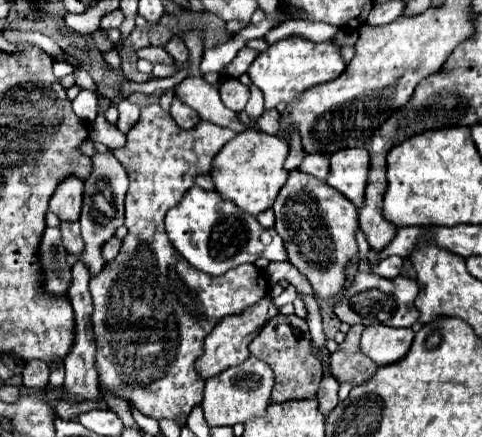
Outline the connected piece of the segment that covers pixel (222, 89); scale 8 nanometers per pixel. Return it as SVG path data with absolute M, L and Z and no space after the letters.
M229 77L229 79L219 83L219 95L221 95L225 107L239 113L239 111L243 111L245 103L249 99L249 87L243 85L239 79Z

